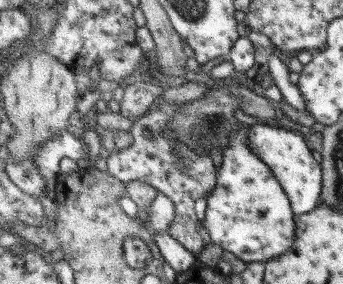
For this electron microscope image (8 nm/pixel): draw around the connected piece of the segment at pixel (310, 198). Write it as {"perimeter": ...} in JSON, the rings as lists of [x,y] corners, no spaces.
{"perimeter":[[[271,122],[251,126],[249,138],[249,149],[273,170],[273,174],[287,192],[295,214],[304,215],[314,211],[319,206],[324,174],[321,172],[321,164],[313,158],[312,148],[303,140],[303,135]]]}

